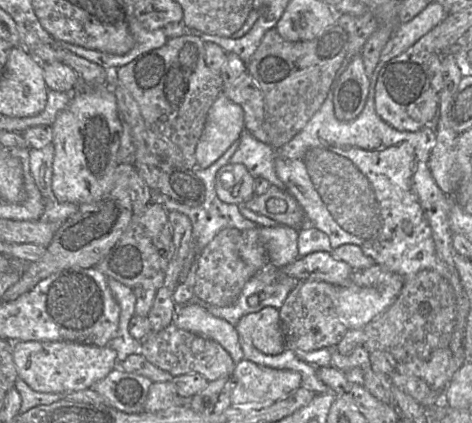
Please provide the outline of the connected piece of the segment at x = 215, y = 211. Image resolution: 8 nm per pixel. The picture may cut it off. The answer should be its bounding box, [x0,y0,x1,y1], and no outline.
[151,138,258,287]

